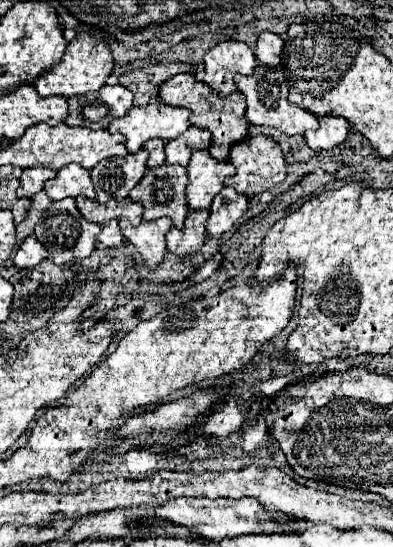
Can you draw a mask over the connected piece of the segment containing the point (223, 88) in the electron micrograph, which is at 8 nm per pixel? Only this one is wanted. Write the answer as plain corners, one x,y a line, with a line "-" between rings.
226,41
204,55
204,65
204,83
222,95
230,95
236,91
234,75
252,75
256,55
246,43

